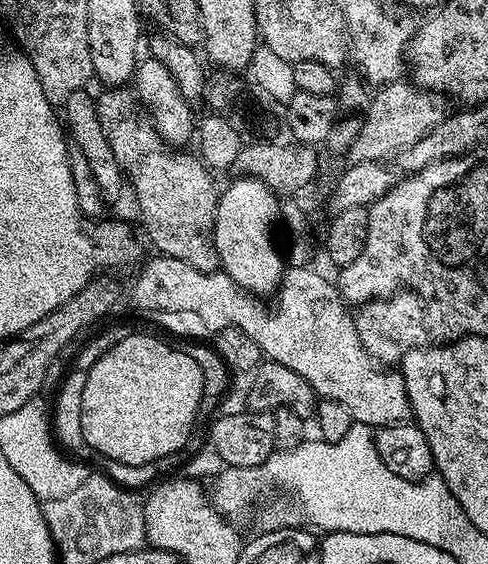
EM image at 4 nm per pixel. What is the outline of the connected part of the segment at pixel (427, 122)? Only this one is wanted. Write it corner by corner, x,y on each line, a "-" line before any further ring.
405,79
380,86
369,98
368,106
363,113
362,129
358,137
350,143
347,152
347,157
350,157
348,160
353,163
384,162
401,149
411,147
447,116
444,103
446,104
444,100
438,99
428,89
418,89
416,85

